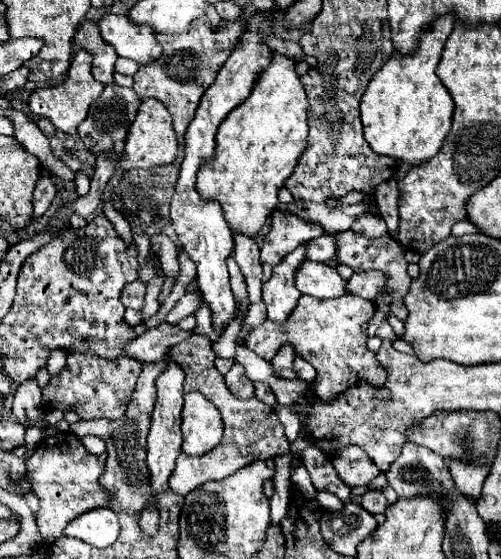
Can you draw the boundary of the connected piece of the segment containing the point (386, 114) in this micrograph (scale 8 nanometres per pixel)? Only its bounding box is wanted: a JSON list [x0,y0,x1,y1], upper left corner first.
[360,17,454,167]

